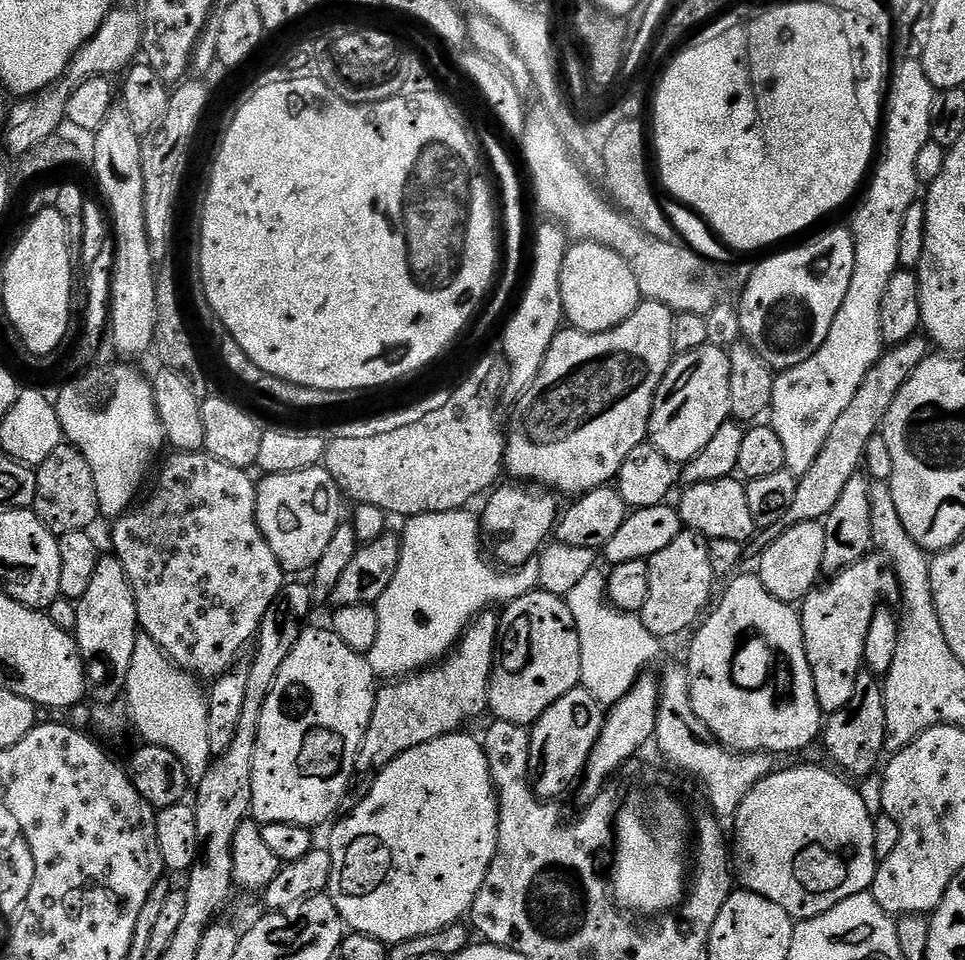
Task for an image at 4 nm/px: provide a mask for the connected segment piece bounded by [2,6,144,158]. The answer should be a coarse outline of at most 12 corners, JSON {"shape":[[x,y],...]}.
{"shape":[[120,6],[56,83],[17,99],[2,125],[19,158],[65,127],[72,91],[141,55],[139,11]]}

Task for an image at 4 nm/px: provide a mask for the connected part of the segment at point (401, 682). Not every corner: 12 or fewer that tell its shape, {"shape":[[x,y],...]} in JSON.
{"shape":[[500,617],[376,694],[356,755],[375,774],[488,712]]}

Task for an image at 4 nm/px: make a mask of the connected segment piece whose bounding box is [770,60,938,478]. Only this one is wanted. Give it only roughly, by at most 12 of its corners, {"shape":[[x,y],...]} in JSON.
{"shape":[[919,60],[886,84],[884,157],[850,222],[850,290],[816,355],[774,382],[797,478],[885,347],[882,294],[922,188],[938,91]]}

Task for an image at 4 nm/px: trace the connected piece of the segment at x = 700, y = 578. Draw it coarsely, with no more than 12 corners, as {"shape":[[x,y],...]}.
{"shape":[[685,530],[647,560],[638,615],[658,638],[691,629],[713,599],[707,536]]}

